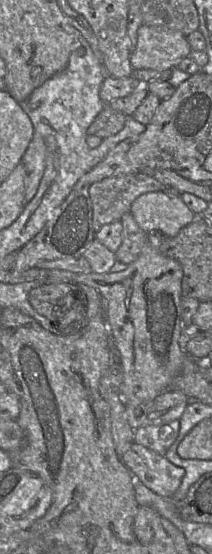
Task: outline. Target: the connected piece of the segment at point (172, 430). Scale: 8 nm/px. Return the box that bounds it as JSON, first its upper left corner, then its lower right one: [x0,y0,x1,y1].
[134,421,180,455]

